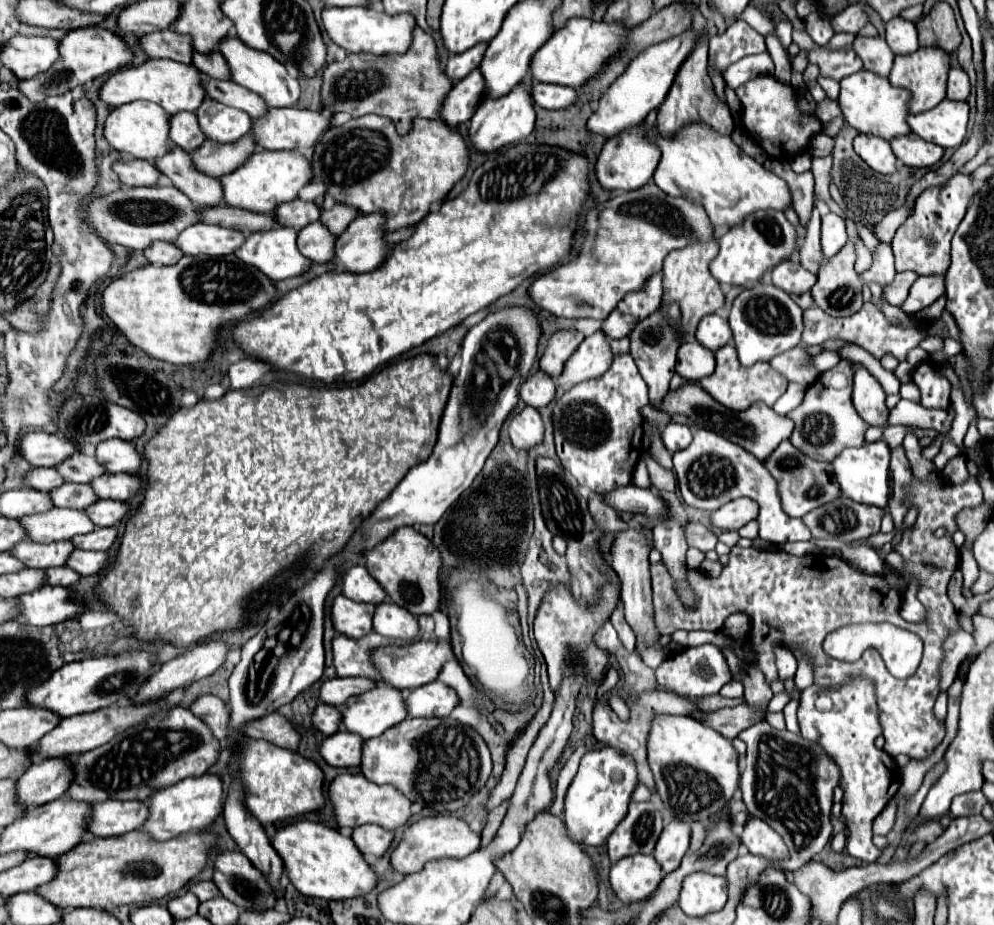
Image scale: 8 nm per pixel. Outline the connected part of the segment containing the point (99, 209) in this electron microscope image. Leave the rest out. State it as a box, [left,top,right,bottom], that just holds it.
[85,187,201,249]

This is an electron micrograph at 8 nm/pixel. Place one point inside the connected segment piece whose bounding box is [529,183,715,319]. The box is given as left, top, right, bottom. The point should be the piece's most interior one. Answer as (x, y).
(628, 237)

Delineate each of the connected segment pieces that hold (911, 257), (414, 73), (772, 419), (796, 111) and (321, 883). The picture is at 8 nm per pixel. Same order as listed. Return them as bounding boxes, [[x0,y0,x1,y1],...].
[[891,173,975,275],[323,27,453,133],[661,385,793,461],[735,75,821,161],[271,821,377,901]]

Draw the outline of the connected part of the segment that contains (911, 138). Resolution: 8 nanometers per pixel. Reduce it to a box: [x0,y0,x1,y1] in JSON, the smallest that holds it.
[891,133,943,167]

